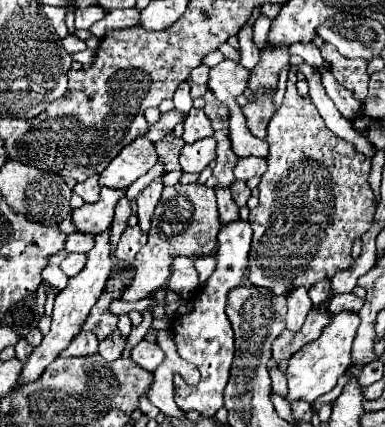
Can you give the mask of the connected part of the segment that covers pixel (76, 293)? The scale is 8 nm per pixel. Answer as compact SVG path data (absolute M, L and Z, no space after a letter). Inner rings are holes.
M105 230L99 236L95 236L95 246L93 246L93 250L87 252L87 264L85 264L83 272L79 272L77 276L69 278L67 288L61 294L57 294L55 306L53 306L53 316L51 316L53 318L51 330L43 338L43 342L33 350L33 354L29 356L29 360L23 364L23 370L21 370L21 376L19 376L17 384L35 382L45 372L45 368L61 354L61 350L65 350L69 346L69 342L77 336L77 332L81 330L81 326L83 326L89 310L99 300L99 294L105 290L105 284L107 284L107 278L109 278L109 272L111 272L109 250L111 250L109 248L109 230Z

